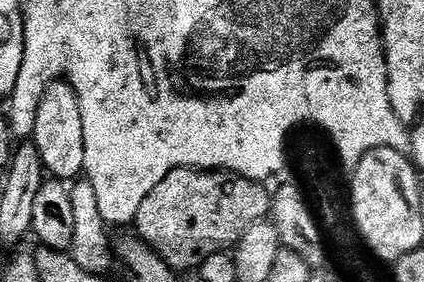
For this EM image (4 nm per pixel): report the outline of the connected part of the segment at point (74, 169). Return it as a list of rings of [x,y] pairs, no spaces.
[[[54,81],[50,87],[41,92],[38,100],[38,109],[34,113],[34,133],[32,141],[36,149],[40,149],[40,157],[47,172],[58,181],[74,181],[84,172],[84,117],[80,113],[80,101],[78,95],[65,81]]]

